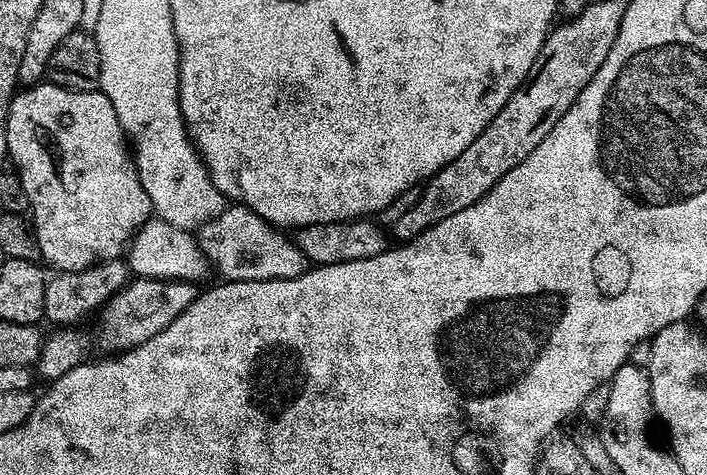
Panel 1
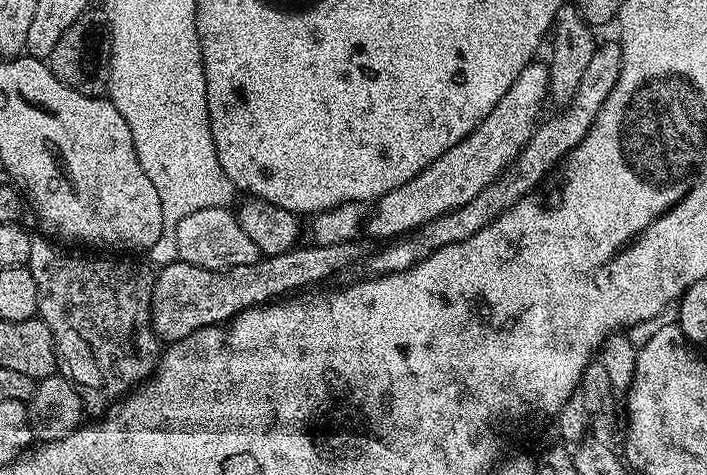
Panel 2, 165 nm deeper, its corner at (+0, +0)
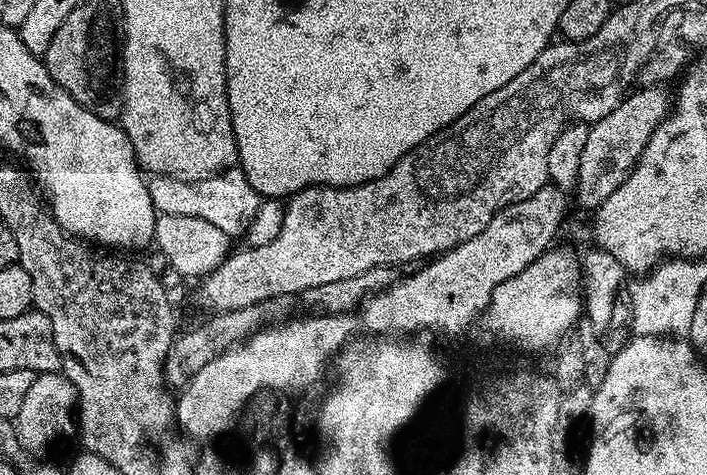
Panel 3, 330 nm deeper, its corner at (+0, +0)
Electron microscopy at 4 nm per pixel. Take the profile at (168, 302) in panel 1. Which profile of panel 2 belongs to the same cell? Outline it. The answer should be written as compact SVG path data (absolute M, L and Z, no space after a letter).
M372 238L347 240L334 246L318 246L308 242L282 254L261 256L252 264L224 268L220 272L194 266L182 259L175 260L174 263L159 269L154 276L152 325L156 337L165 345L170 345L194 334L194 330L202 330L215 324L227 324L239 312L261 304L271 304L289 294L323 285L320 284L323 280L328 280L355 264L356 267L363 265L377 248L377 241Z

